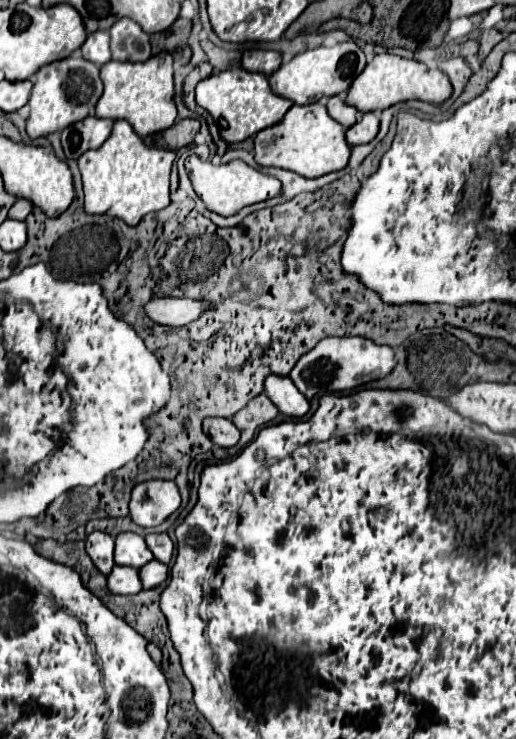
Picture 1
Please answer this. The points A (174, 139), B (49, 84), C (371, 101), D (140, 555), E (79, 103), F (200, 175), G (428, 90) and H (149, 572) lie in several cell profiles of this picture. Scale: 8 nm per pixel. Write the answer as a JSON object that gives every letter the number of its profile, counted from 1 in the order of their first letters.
{"A":1,"B":2,"C":3,"D":4,"E":2,"F":5,"G":3,"H":6}

